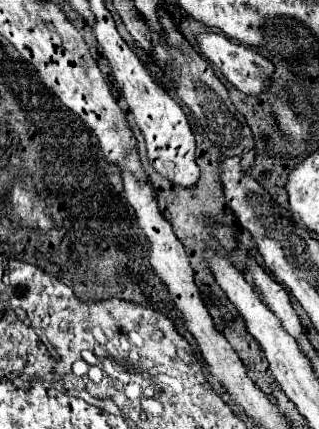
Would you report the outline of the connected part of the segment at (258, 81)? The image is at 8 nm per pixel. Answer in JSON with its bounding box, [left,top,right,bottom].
[197,33,273,95]

